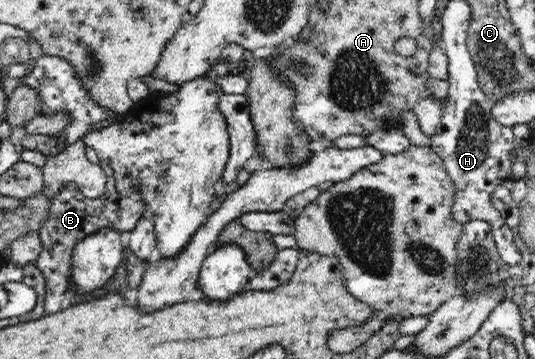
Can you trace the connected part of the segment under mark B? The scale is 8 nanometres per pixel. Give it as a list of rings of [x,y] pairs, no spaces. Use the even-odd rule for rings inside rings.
[[[75,182],[67,183],[61,191],[51,197],[47,221],[39,229],[39,237],[42,243],[41,253],[33,261],[37,269],[42,273],[46,283],[44,299],[44,315],[57,313],[63,305],[69,290],[69,277],[71,277],[71,251],[84,237],[98,232],[101,228],[111,228],[117,232],[131,231],[143,215],[150,214],[147,203],[140,198],[119,198],[119,209],[108,206],[106,195],[90,199],[81,193]]]

